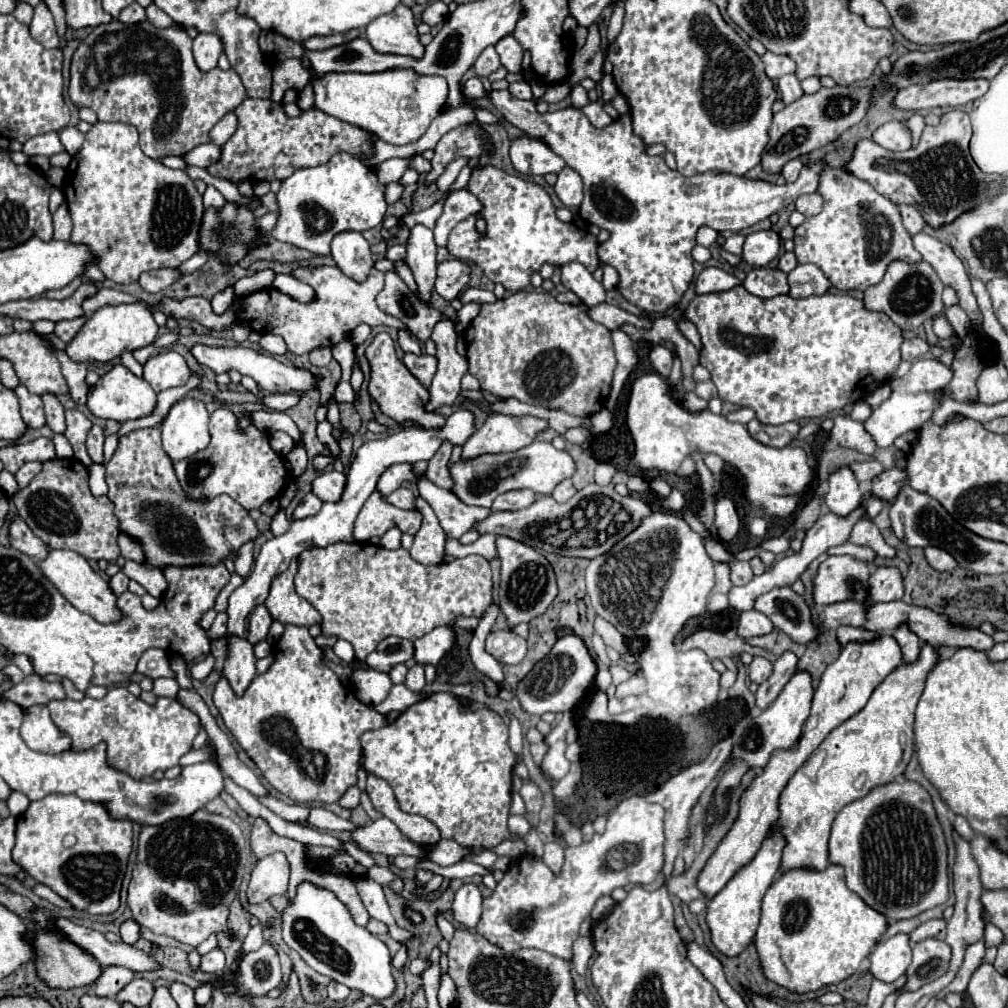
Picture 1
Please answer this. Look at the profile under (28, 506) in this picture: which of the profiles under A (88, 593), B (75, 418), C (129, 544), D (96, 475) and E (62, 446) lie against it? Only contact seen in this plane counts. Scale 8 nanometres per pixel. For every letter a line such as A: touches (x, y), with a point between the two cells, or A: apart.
A: touches (72, 551)
B: touches (79, 461)
C: touches (117, 543)
D: touches (89, 485)
E: touches (64, 458)

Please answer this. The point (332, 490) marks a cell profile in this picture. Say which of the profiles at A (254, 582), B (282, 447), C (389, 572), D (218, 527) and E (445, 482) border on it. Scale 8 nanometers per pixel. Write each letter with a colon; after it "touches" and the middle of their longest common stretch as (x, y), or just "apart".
A: touches (341, 495)
B: apart
C: apart
D: apart
E: apart

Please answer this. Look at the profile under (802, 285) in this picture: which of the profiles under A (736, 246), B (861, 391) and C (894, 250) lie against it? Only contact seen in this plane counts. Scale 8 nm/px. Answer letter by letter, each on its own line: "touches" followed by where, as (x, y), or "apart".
A: apart
B: touches (809, 295)
C: touches (821, 270)

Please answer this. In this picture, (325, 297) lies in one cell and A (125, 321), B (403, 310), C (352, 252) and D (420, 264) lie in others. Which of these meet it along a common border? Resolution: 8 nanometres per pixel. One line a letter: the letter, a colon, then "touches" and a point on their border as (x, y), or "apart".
A: touches (120, 304)
B: touches (378, 305)
C: touches (351, 277)
D: apart

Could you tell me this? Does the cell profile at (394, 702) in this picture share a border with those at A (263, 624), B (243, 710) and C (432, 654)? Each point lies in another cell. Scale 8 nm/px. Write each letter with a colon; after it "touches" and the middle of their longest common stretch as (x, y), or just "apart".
A: apart
B: touches (377, 711)
C: apart

